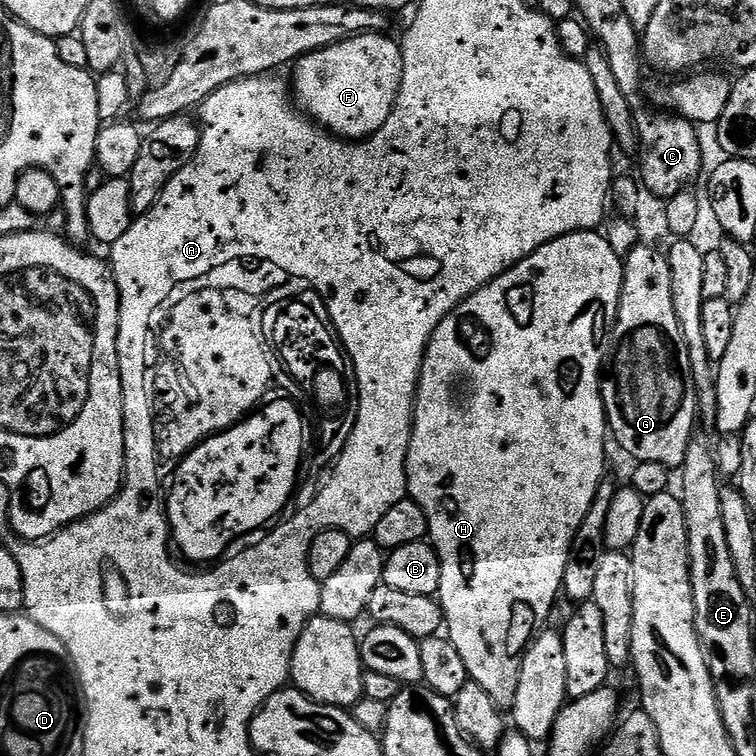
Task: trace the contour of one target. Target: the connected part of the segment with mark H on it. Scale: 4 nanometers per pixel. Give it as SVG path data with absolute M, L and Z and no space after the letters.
M589 230L586 232L571 232L565 236L559 236L557 240L552 240L549 244L544 244L538 250L534 250L534 254L530 254L525 260L519 260L513 268L506 270L501 276L494 278L489 284L482 286L477 292L467 296L455 310L450 314L446 314L446 318L442 318L442 322L434 330L434 334L428 343L428 349L424 352L420 381L416 387L416 412L412 415L412 441L408 447L408 457L406 458L408 496L416 500L418 506L422 506L422 510L426 514L430 543L435 548L440 559L440 565L442 566L442 582L440 583L438 599L444 611L444 622L448 640L454 646L458 646L458 654L462 654L462 662L466 662L468 679L478 682L478 686L482 686L482 690L486 690L486 694L490 694L490 698L494 698L494 702L502 710L511 709L512 705L516 703L518 678L520 677L520 661L523 657L524 650L532 643L534 637L537 635L538 629L541 627L539 624L551 614L552 607L556 604L556 599L561 599L562 589L564 587L564 575L566 574L566 562L572 556L572 543L578 534L578 526L582 526L582 522L586 518L586 510L590 510L590 506L594 502L594 498L598 494L601 484L605 483L606 480L606 476L604 476L606 417L604 415L604 399L600 397L600 382L602 379L602 369L606 364L606 345L610 340L612 325L616 323L616 311L620 305L620 287L623 284L624 261L610 246L607 235L601 234L596 230Z

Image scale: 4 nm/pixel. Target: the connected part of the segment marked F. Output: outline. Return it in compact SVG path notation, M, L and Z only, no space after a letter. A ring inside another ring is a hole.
M367 32L301 56L294 65L296 71L294 96L296 92L295 99L298 104L300 99L299 107L321 128L337 138L355 142L373 136L388 121L394 110L404 73L404 53L401 45L397 41L395 44L390 37L391 35L379 32Z

